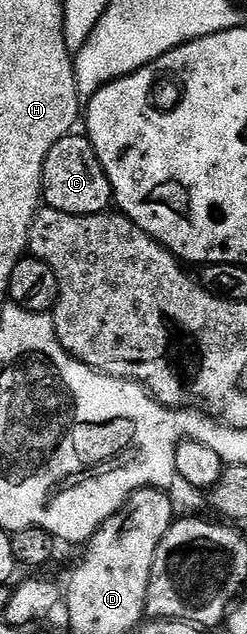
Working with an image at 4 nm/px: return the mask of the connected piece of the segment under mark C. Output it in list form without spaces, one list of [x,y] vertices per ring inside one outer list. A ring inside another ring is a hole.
[[[86,134],[61,137],[61,141],[49,149],[43,170],[42,202],[61,213],[74,215],[102,215],[112,206],[111,182]]]

